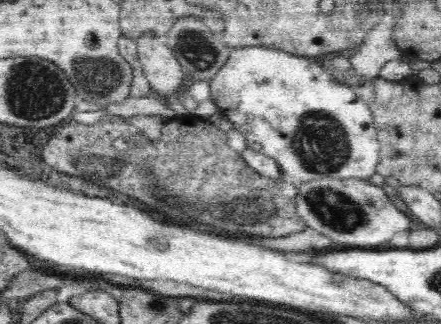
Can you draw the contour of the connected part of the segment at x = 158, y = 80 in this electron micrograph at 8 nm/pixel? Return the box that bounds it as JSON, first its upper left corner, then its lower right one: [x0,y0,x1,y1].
[136,33,186,101]

